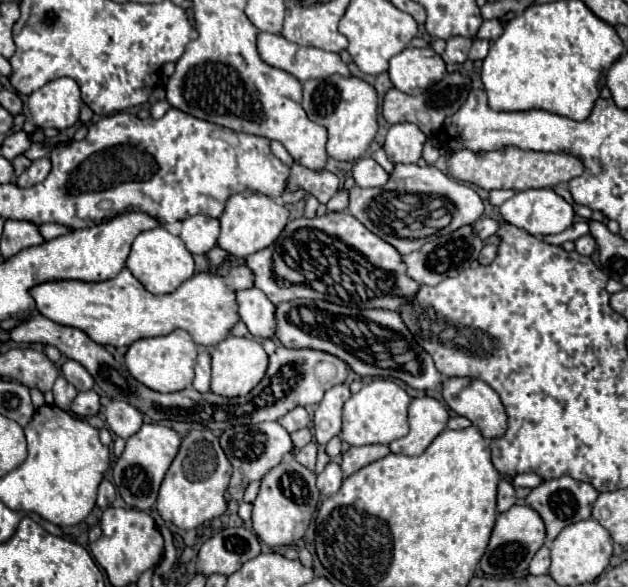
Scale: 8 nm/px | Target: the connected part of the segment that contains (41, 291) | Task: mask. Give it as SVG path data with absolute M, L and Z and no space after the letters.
M239 265L227 277L211 273L193 275L169 295L151 295L129 269L123 269L111 281L45 281L29 289L29 293L41 315L59 325L85 331L99 345L127 347L137 339L167 335L175 329L185 329L197 345L217 345L239 321L235 291L247 287L253 287L253 275L247 267Z

